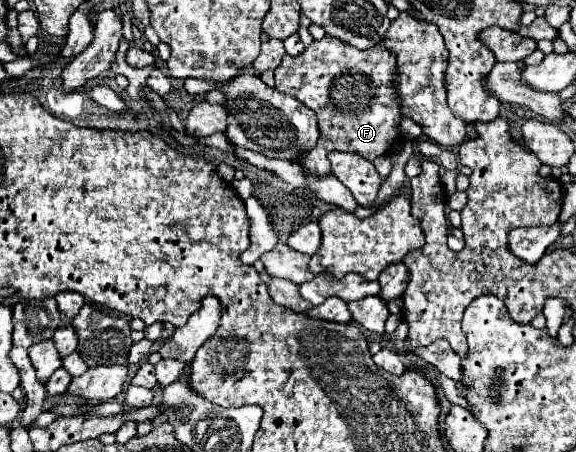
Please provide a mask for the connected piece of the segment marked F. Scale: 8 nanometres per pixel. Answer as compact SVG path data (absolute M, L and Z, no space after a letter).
M333 36L315 40L297 58L285 56L275 68L275 88L283 94L295 96L313 112L327 110L327 116L319 116L321 136L317 146L307 152L299 164L315 176L331 174L327 154L331 150L363 154L367 160L389 154L395 140L401 136L397 120L401 118L399 100L393 88L395 80L395 54L383 44L367 50L357 50Z

